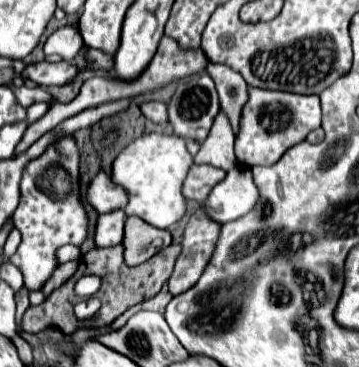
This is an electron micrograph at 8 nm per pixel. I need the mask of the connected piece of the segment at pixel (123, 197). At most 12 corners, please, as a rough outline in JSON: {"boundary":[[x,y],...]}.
{"boundary":[[99,173],[87,187],[97,213],[123,209],[127,193]]}

